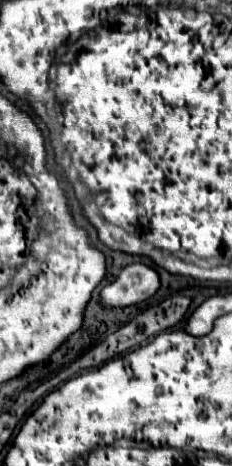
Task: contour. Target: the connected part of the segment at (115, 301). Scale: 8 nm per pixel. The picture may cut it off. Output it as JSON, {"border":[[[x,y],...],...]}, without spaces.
{"border":[[[135,262],[125,266],[121,274],[101,290],[101,304],[115,308],[139,304],[153,296],[159,286],[161,280],[157,270],[143,262]]]}

